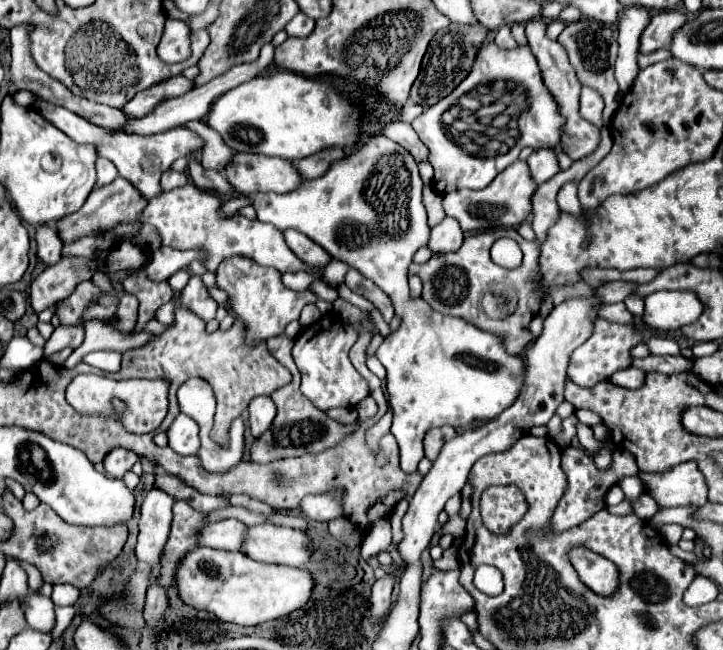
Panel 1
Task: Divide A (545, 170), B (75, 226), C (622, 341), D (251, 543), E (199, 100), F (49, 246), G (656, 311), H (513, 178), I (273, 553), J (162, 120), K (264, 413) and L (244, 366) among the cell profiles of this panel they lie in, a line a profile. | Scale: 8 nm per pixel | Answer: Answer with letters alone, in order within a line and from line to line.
A
B
C
D I
E J
F
G
H
K
L

